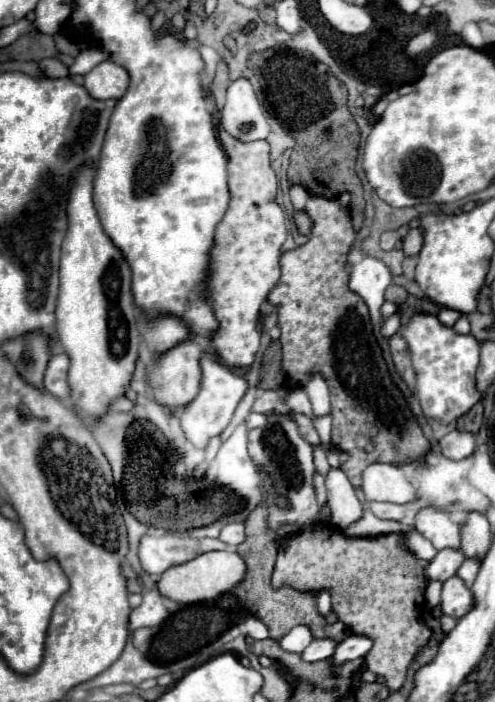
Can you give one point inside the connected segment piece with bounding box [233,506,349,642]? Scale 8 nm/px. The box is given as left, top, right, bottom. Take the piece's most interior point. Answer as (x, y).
(280, 610)

